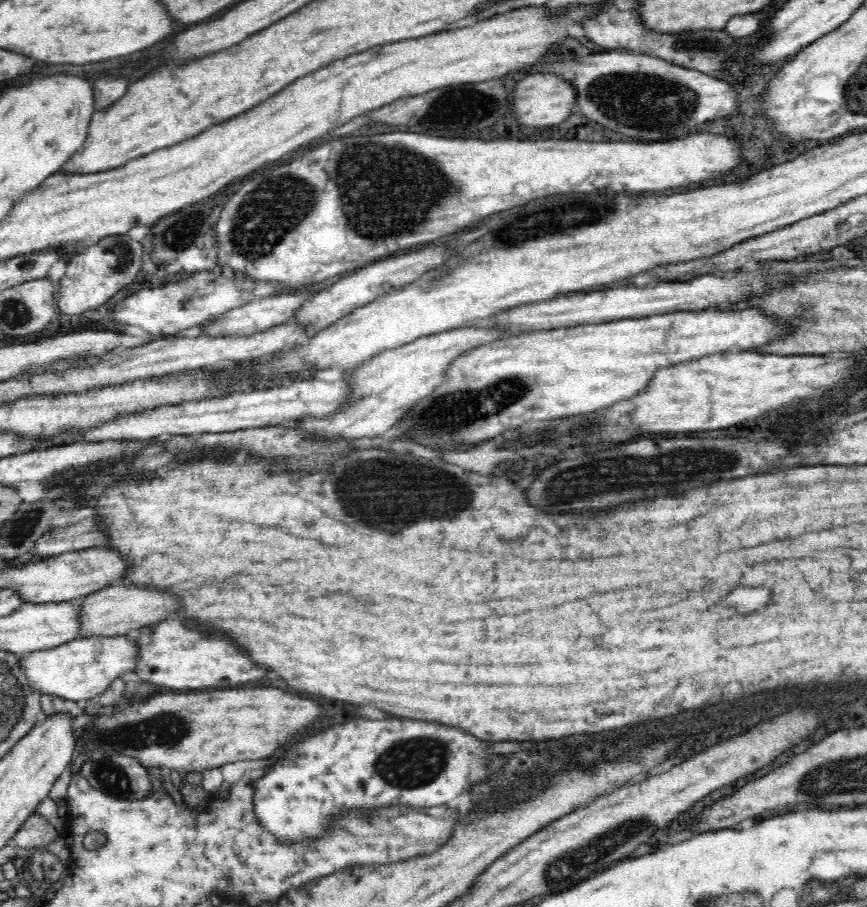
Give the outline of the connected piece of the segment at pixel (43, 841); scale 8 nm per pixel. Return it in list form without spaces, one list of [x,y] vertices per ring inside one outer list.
[[[34,812],[26,819],[20,830],[17,830],[13,839],[20,848],[42,848],[56,840],[58,836],[55,826],[42,815]]]

